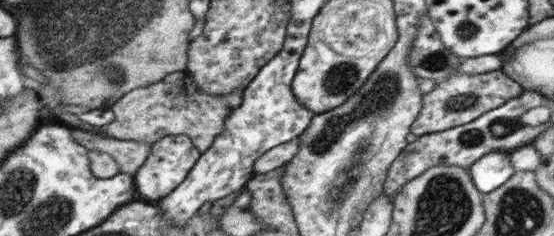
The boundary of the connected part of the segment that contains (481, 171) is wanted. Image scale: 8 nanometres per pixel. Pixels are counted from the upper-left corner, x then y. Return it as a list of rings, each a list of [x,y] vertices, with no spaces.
[[[502,150],[487,153],[482,159],[475,161],[469,169],[476,189],[484,194],[494,192],[507,183],[514,172],[509,152]]]

